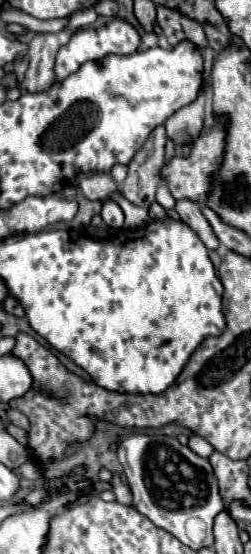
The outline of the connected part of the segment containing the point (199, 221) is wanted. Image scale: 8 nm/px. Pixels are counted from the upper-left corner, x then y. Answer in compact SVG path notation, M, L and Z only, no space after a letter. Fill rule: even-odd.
M183 198L181 202L175 202L175 210L181 216L181 220L199 234L199 238L203 240L203 244L209 250L217 250L219 240L213 234L213 228L209 226L207 218L201 214L201 206L197 206L197 202L185 202L185 198Z

